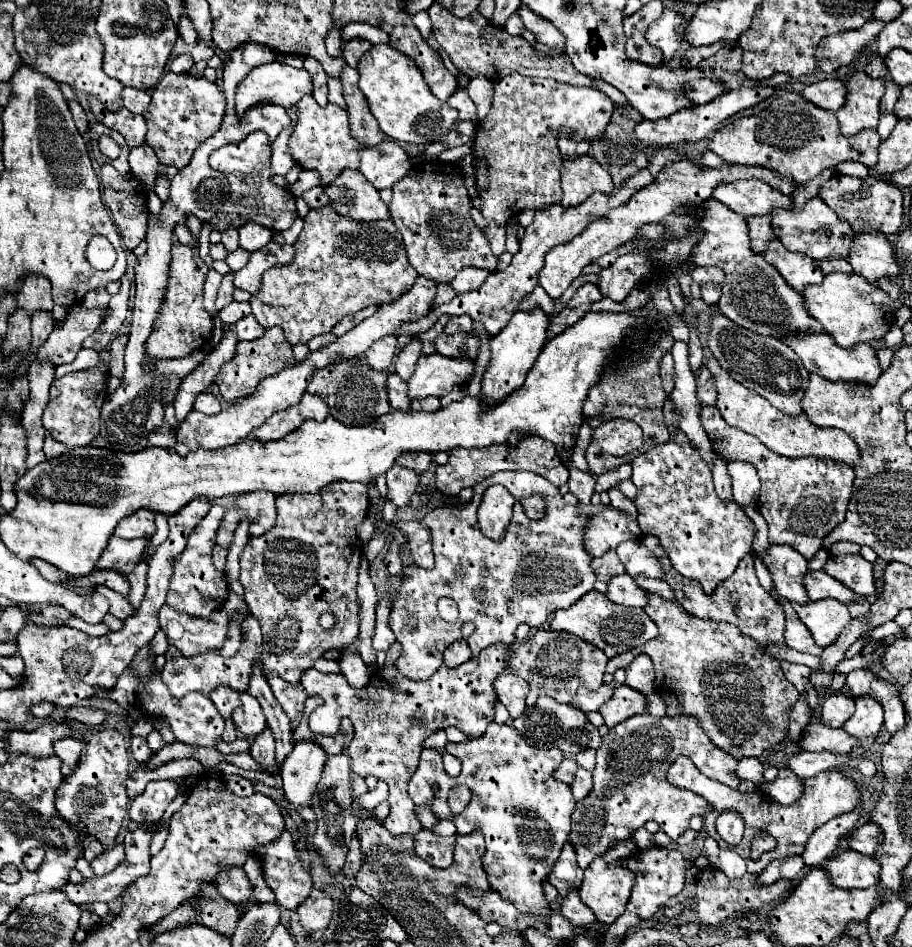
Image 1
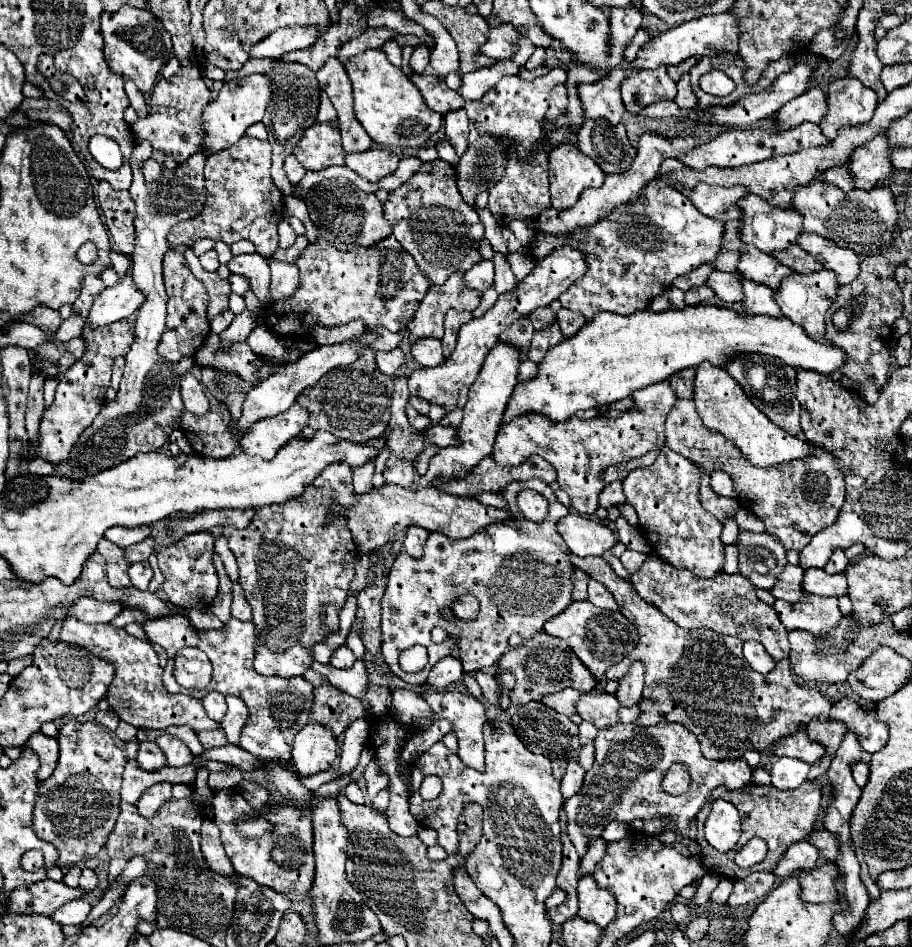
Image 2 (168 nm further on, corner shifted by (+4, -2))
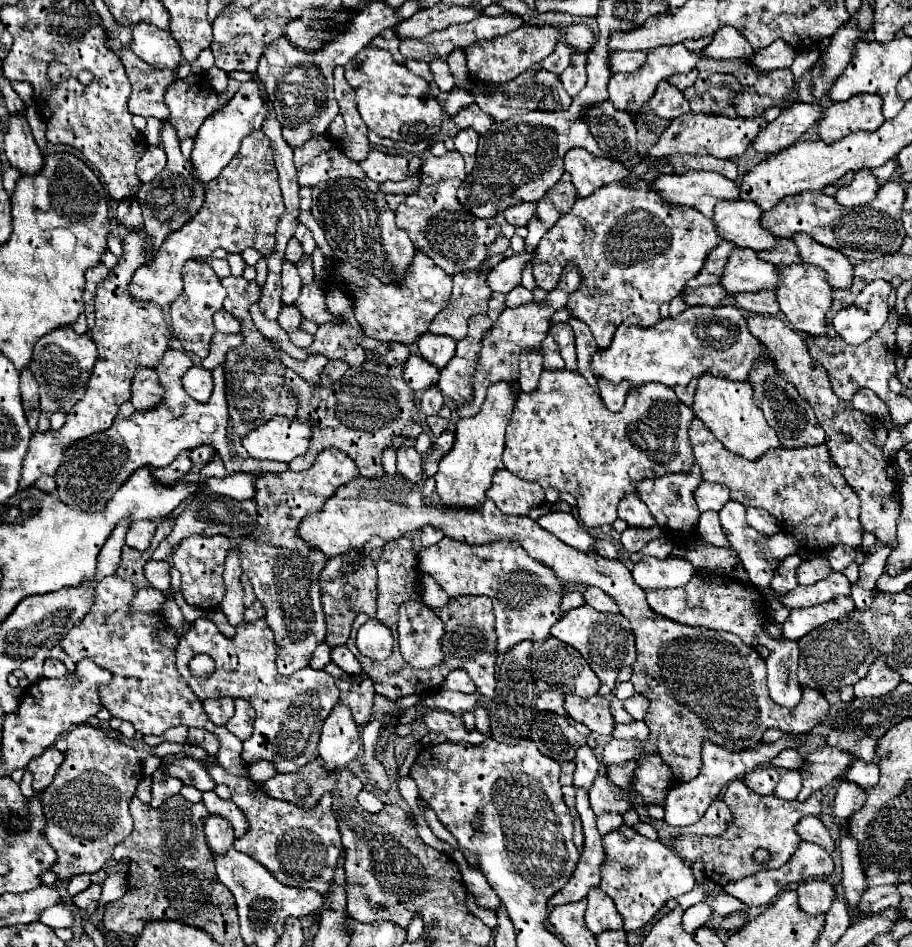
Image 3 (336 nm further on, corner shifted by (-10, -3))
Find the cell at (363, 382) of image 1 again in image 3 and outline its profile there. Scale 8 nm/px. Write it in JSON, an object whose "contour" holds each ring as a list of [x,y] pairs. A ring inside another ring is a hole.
{"contour":[[[364,336],[360,344],[362,348],[378,354],[382,364],[364,362],[358,368],[350,368],[338,382],[328,388],[314,388],[298,378],[293,370],[286,368],[284,382],[300,400],[296,418],[306,420],[312,426],[308,452],[300,458],[294,458],[290,462],[290,470],[306,470],[314,464],[322,450],[338,448],[356,462],[362,476],[380,478],[384,472],[380,462],[382,450],[392,444],[392,438],[396,434],[410,434],[416,438],[422,432],[422,426],[418,426],[422,420],[414,402],[414,390],[410,390],[402,378],[402,368],[410,356],[410,348],[400,342],[380,342],[368,336]]]}

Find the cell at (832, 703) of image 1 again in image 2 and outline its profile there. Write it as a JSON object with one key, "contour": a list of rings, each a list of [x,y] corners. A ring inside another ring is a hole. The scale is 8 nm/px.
{"contour":[[[812,719],[808,723],[808,735],[810,735],[810,739],[814,739],[826,747],[826,755],[824,755],[826,759],[834,757],[844,733],[846,733],[844,723],[836,723],[834,719],[826,719],[826,721]]]}

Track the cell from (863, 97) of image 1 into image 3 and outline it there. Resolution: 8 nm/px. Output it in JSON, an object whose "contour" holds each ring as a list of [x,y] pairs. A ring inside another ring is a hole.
{"contour":[[[858,94],[846,102],[832,104],[818,120],[818,136],[832,144],[856,130],[874,132],[882,126],[882,98],[878,94]]]}

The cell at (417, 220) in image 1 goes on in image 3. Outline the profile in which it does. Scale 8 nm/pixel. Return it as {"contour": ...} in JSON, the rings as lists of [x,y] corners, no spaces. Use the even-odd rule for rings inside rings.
{"contour":[[[430,150],[422,154],[422,182],[414,196],[406,200],[396,210],[396,226],[406,230],[410,240],[414,240],[416,250],[428,254],[446,274],[474,270],[482,264],[488,254],[490,244],[500,234],[500,226],[494,220],[480,220],[468,214],[456,198],[458,186],[464,182],[464,160],[456,150],[444,156],[434,156]]]}

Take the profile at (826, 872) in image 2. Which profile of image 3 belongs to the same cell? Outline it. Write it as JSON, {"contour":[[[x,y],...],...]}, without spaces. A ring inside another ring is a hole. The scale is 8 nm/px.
{"contour":[[[808,880],[798,884],[798,908],[810,916],[826,914],[834,900],[834,886],[824,880]]]}

